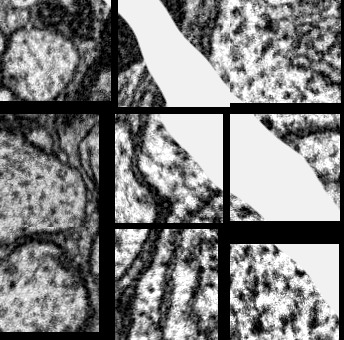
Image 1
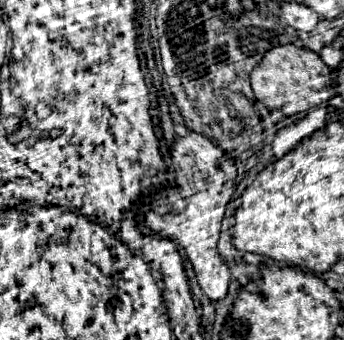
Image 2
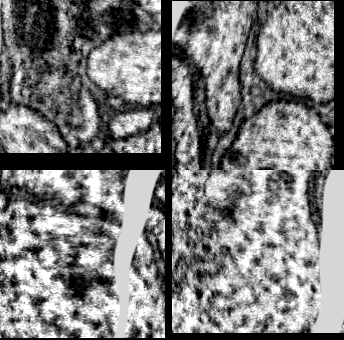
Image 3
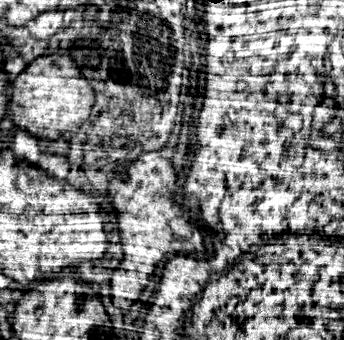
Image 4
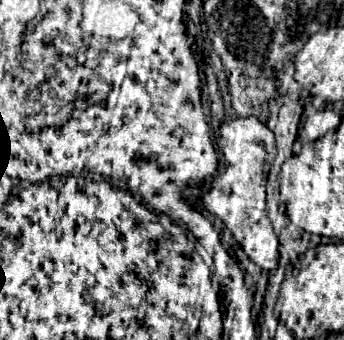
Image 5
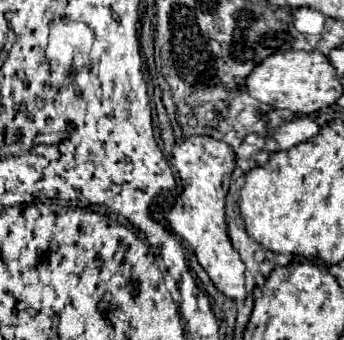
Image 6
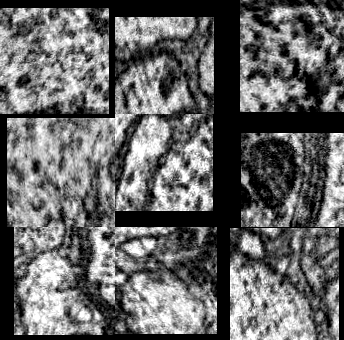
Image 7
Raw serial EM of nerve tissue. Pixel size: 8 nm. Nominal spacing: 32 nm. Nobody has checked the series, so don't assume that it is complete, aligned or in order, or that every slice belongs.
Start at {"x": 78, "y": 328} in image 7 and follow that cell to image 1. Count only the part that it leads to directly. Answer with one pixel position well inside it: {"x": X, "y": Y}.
{"x": 129, "y": 209}

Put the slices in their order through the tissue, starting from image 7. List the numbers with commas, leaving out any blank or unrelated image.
7, 4, 2, 3, 6, 5, 1

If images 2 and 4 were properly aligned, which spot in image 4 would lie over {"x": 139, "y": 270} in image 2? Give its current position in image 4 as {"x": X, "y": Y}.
{"x": 212, "y": 292}

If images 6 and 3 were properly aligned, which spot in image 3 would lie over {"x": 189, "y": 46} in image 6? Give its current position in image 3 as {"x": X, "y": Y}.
{"x": 36, "y": 13}

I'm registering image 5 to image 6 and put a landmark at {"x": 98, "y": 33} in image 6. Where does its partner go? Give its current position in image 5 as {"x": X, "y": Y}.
{"x": 140, "y": 16}

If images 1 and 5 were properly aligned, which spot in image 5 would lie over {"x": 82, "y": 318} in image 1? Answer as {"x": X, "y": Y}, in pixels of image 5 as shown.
{"x": 286, "y": 312}

